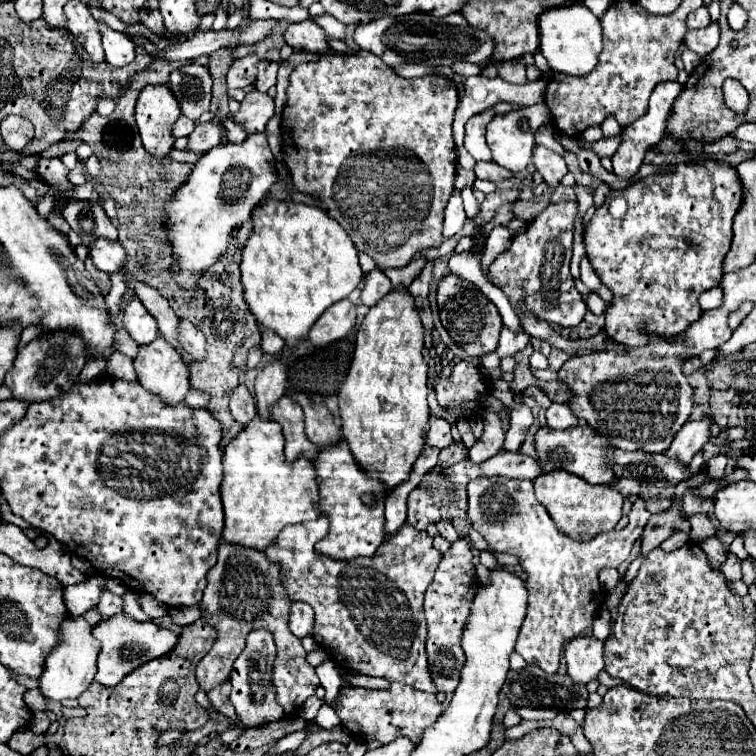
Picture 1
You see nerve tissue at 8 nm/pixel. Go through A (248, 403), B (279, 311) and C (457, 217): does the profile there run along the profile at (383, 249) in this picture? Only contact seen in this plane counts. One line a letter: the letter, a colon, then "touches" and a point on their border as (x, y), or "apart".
A: apart
B: touches (342, 228)
C: touches (443, 216)

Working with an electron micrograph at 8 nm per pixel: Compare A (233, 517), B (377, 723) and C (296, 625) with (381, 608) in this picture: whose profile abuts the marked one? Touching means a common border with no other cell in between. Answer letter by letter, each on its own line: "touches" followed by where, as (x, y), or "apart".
A: touches (289, 525)
B: touches (412, 687)
C: touches (313, 612)

